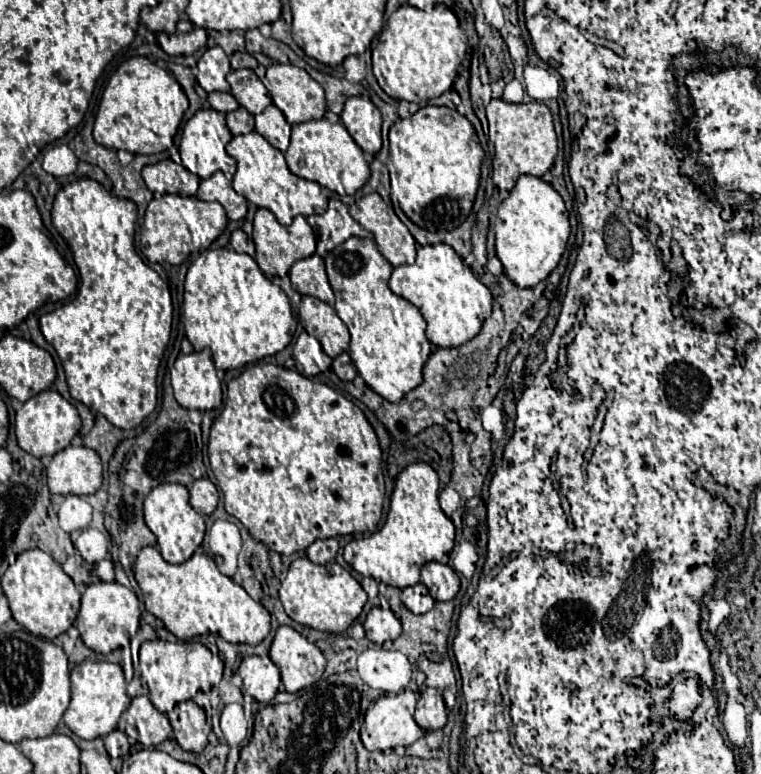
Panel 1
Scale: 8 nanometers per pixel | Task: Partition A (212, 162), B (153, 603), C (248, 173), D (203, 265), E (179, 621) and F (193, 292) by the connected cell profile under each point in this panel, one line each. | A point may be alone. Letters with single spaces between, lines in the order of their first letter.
A
B E
C
D F

